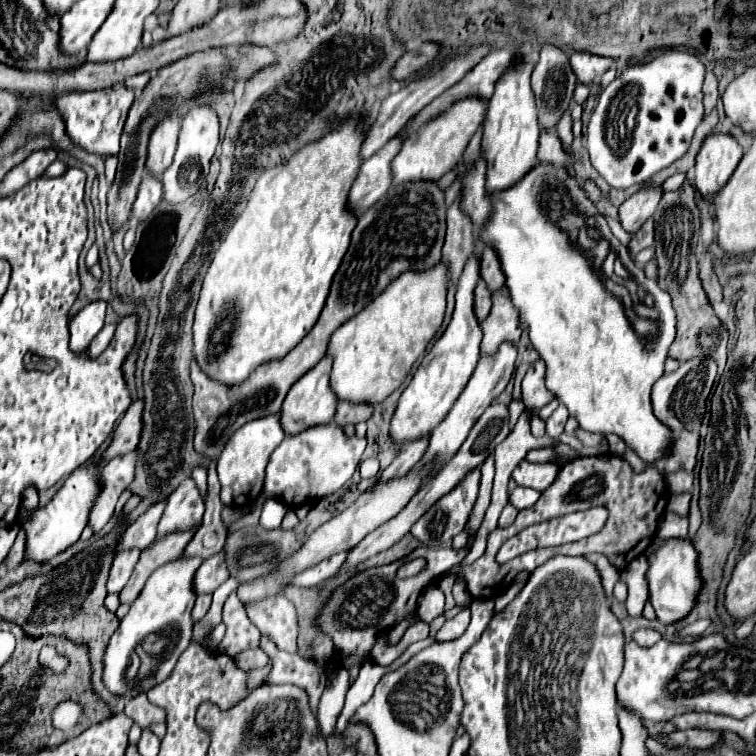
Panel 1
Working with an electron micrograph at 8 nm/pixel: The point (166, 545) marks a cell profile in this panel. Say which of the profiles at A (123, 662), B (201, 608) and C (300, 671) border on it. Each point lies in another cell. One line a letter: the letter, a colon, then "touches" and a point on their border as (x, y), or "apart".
A: touches (152, 573)
B: apart
C: apart

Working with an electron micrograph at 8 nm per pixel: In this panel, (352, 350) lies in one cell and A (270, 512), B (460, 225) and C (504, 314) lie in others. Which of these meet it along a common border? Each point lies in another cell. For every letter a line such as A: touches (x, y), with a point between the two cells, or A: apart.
A: apart
B: touches (447, 269)
C: apart

